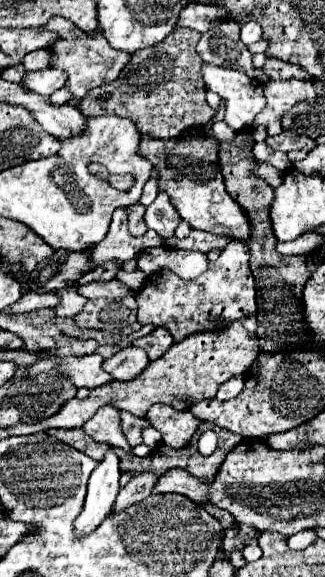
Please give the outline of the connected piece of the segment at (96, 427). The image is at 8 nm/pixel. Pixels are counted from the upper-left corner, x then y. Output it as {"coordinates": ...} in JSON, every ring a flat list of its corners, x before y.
{"coordinates":[[102,406,88,422,84,422,84,432,92,436,98,442,106,442,118,448,124,448,128,454,132,454,132,448,128,446,120,422,118,422,118,410,114,406]]}

